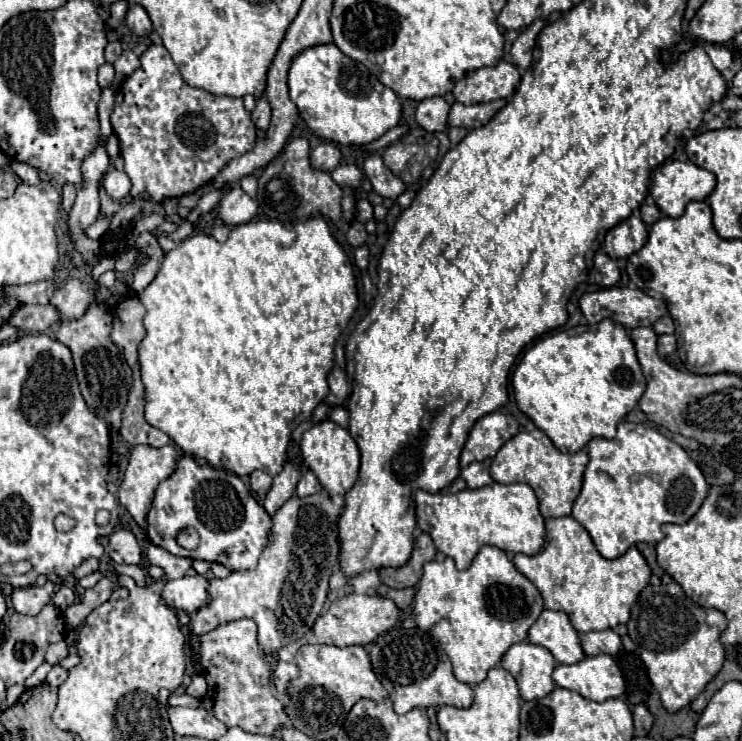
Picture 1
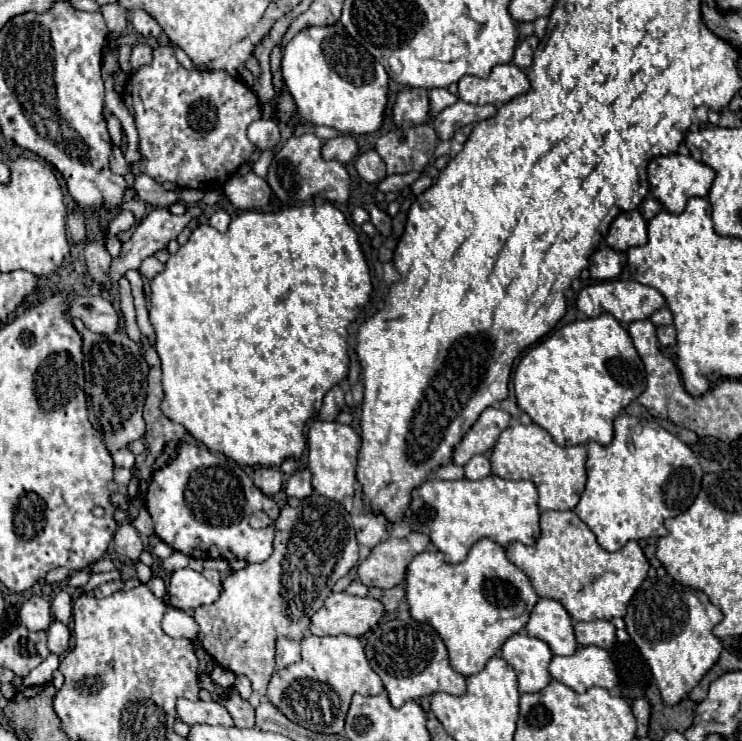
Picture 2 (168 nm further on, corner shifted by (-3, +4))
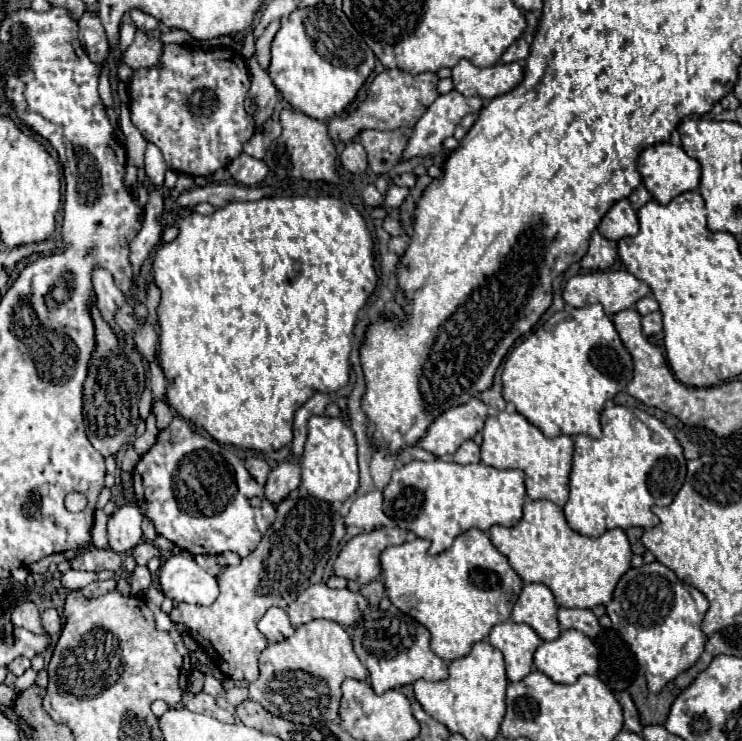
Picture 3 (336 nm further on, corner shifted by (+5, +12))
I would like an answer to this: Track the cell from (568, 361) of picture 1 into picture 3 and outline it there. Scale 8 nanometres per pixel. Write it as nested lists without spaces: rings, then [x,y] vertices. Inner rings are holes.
[[[590,304],[584,308],[566,308],[562,312],[556,312],[542,326],[538,326],[510,352],[502,370],[502,396],[506,402],[512,402],[516,410],[530,424],[538,426],[548,438],[556,438],[560,434],[586,434],[590,438],[600,438],[600,412],[606,400],[612,400],[624,386],[630,384],[632,372],[632,356],[624,348],[612,320],[604,314],[600,304]]]

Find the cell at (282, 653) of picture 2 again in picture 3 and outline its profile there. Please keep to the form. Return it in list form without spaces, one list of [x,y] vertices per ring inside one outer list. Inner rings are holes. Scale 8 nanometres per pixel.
[[[270,608],[258,622],[258,630],[274,644],[290,638],[296,628],[290,624],[288,614],[282,608]]]

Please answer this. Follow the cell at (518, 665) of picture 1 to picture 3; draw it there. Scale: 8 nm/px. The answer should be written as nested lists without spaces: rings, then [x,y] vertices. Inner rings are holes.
[[[512,620],[496,624],[488,634],[488,642],[504,654],[506,676],[510,682],[520,682],[532,672],[534,652],[542,644],[528,624],[516,624]]]

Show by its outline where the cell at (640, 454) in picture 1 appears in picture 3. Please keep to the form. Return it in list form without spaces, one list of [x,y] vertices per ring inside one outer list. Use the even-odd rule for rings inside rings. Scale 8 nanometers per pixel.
[[[606,406],[602,410],[602,438],[594,440],[588,436],[578,436],[574,440],[574,464],[570,474],[570,498],[564,504],[564,514],[576,532],[598,538],[606,530],[614,528],[654,528],[660,520],[652,514],[652,506],[668,506],[676,492],[684,484],[686,476],[686,458],[682,454],[682,446],[678,444],[676,436],[670,432],[670,428],[660,422],[658,418],[646,414],[640,408],[628,408],[628,406]]]

